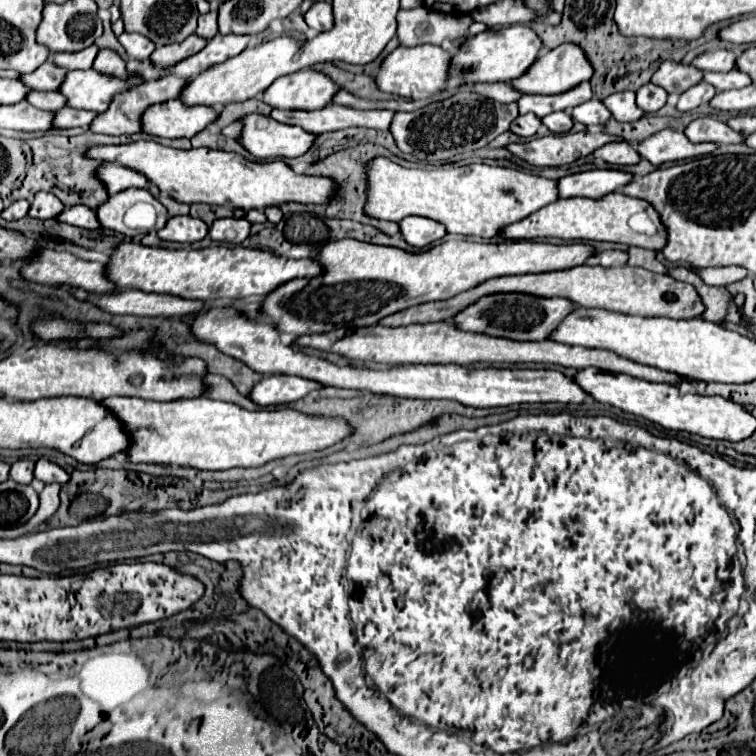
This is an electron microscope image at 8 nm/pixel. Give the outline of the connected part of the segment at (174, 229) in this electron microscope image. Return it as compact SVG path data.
M176 215L176 217L170 217L166 227L158 231L158 237L164 241L194 243L204 239L206 233L208 233L208 225L202 219L194 219L190 215Z

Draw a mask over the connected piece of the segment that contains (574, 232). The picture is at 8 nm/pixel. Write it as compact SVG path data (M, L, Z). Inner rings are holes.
M614 193L614 195L606 195L604 199L586 199L586 197L560 199L548 207L542 207L534 215L522 219L520 223L506 227L502 237L526 239L526 241L538 239L538 237L554 237L564 241L590 239L590 241L612 241L612 243L624 243L624 245L652 249L652 251L662 251L668 235L664 231L664 225L660 223L658 211L654 211L654 207L648 205L648 201ZM636 213L640 214L636 215ZM653 225L656 227L656 233L651 233L654 231Z

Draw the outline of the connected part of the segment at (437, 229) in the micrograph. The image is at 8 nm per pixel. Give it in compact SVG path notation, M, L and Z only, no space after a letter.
M406 217L398 225L402 231L402 237L414 247L432 245L434 241L440 241L446 235L446 227L442 223L436 223L424 217Z

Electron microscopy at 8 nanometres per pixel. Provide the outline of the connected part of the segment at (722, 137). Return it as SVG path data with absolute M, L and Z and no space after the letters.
M698 117L686 129L684 135L696 143L712 141L712 143L742 143L744 135L732 131L724 121L714 117Z

